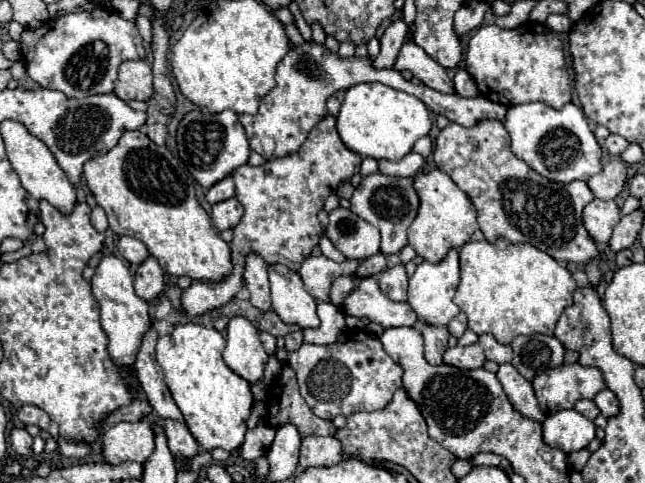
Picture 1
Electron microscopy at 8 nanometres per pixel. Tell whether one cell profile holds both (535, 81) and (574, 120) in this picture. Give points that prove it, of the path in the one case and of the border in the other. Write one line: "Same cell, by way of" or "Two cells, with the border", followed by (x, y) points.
Two cells, with the border (507, 107), (532, 102), (543, 102), (544, 104), (550, 105), (550, 108), (562, 109), (568, 102), (571, 101)

